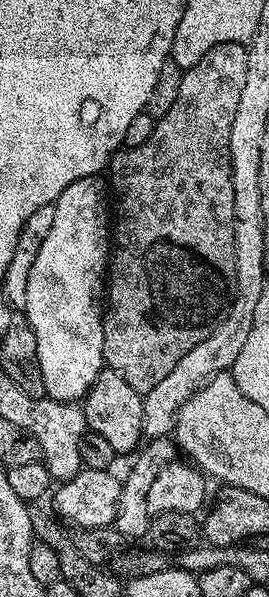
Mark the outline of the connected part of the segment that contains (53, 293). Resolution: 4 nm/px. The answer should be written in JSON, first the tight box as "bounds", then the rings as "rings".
{"bounds":[23,175,111,401],"rings":[[[100,175],[79,178],[79,182],[71,182],[71,186],[67,186],[67,190],[63,190],[63,192],[59,194],[57,203],[53,205],[53,209],[55,210],[55,222],[51,222],[51,230],[48,232],[47,238],[43,238],[43,246],[39,246],[39,254],[35,254],[35,266],[31,266],[31,275],[27,278],[27,302],[23,309],[23,316],[31,326],[31,330],[35,330],[39,366],[43,370],[45,396],[51,400],[80,401],[95,382],[97,375],[105,368],[101,318],[103,315],[103,289],[107,284],[107,265],[111,259],[111,216],[110,213],[109,216],[105,213],[105,204],[107,208],[107,184]]]}

